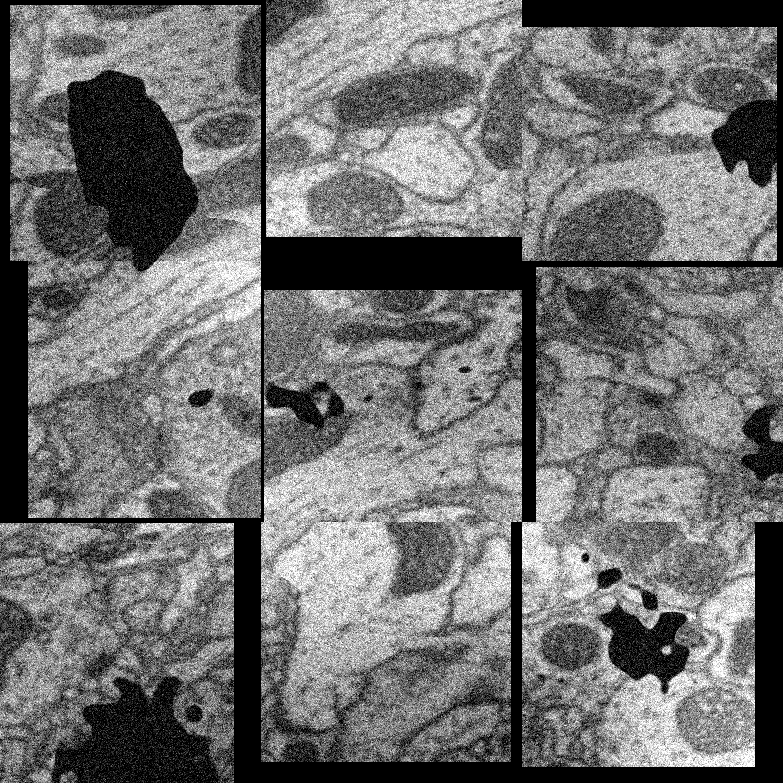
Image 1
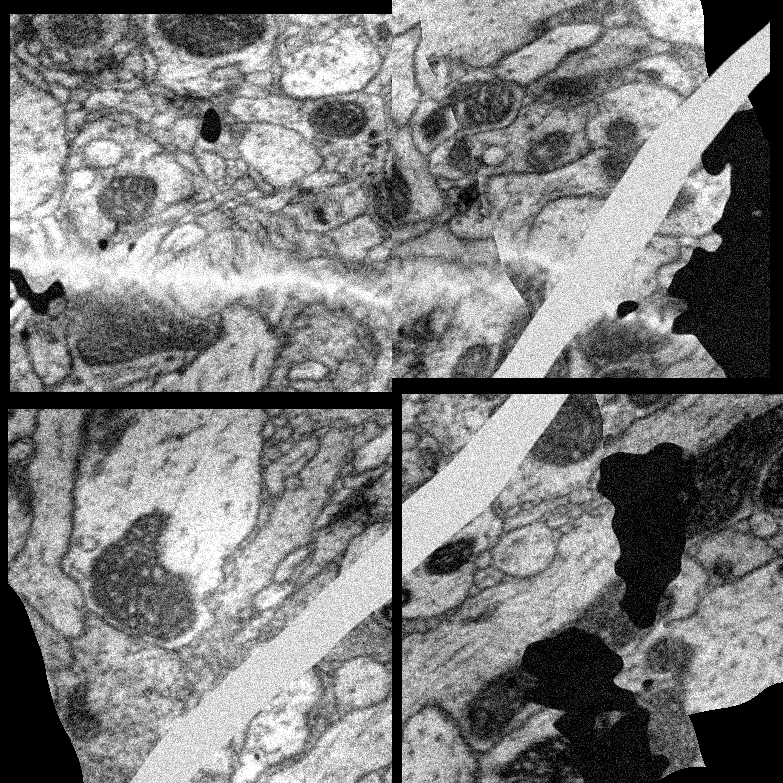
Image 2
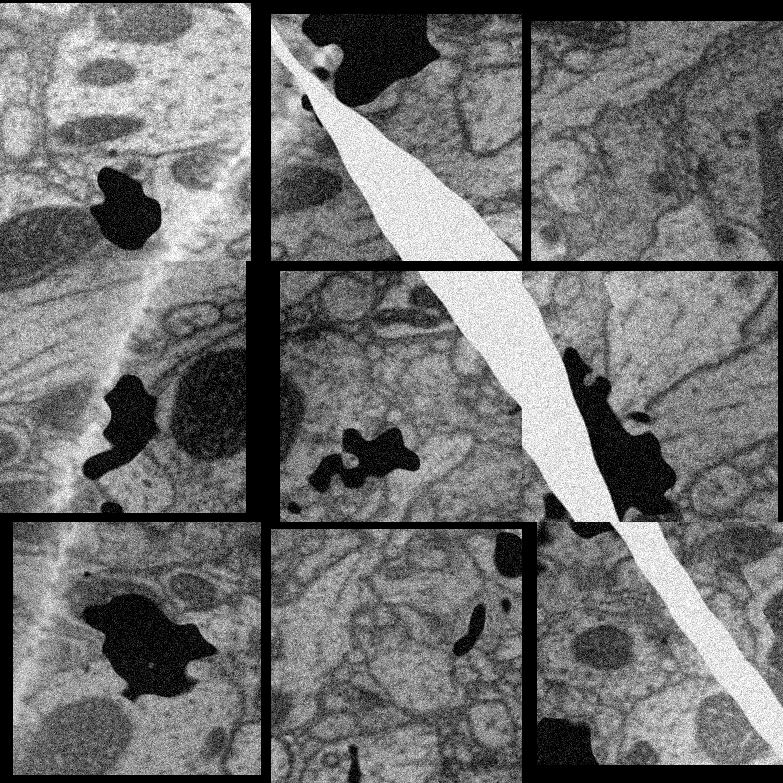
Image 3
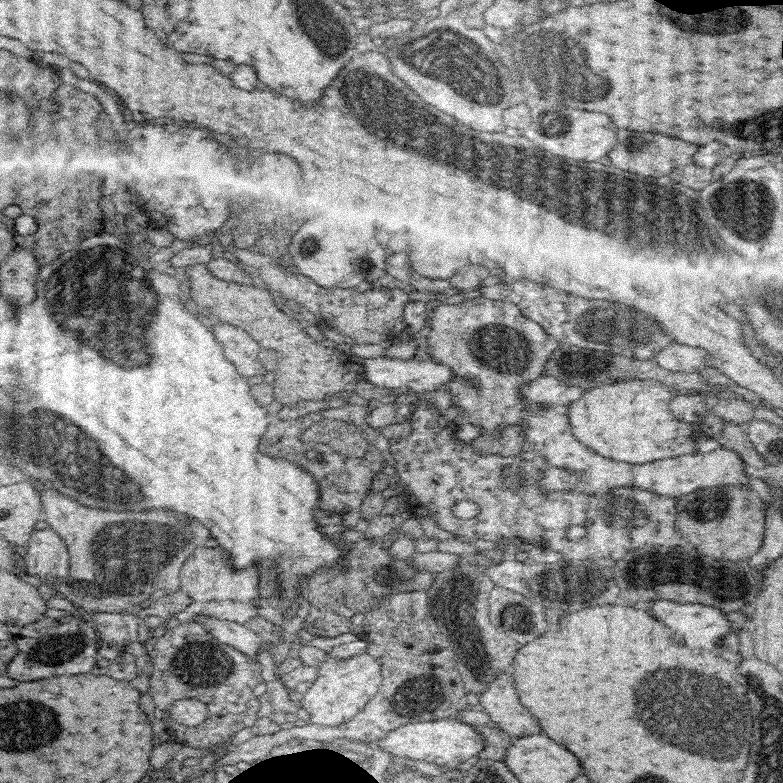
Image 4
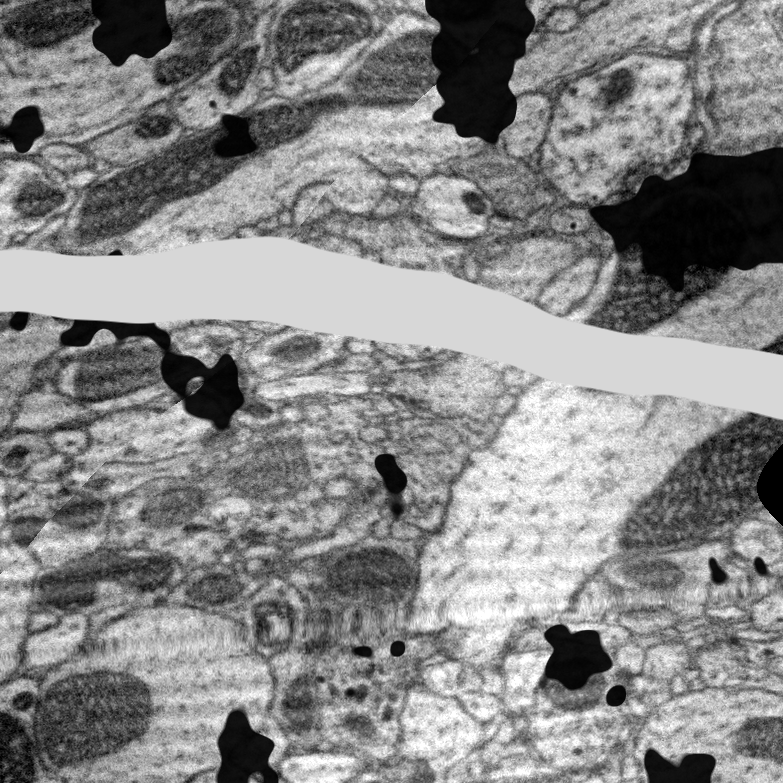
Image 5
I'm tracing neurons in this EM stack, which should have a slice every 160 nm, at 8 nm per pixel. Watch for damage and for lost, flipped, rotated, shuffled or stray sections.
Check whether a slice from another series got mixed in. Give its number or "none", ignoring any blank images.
none

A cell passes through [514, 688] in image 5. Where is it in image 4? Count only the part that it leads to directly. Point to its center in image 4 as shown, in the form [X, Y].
[233, 635]

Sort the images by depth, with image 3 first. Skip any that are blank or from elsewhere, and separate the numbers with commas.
3, 1, 2, 4, 5

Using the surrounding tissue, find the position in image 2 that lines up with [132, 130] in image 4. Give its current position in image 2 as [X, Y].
[245, 772]

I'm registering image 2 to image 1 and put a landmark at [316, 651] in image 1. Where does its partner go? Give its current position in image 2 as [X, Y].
[222, 454]

